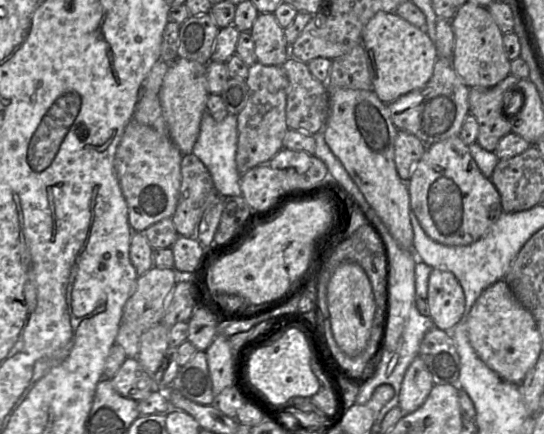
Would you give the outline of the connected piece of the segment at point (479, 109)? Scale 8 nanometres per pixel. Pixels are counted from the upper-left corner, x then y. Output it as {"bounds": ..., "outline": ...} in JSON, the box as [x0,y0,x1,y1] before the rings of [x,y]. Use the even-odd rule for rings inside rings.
{"bounds":[469,74,521,152],"outline":[[[509,74],[491,88],[470,88],[469,111],[478,123],[476,143],[488,152],[494,152],[500,139],[512,132],[509,115],[505,115],[509,95],[521,78]]]}

